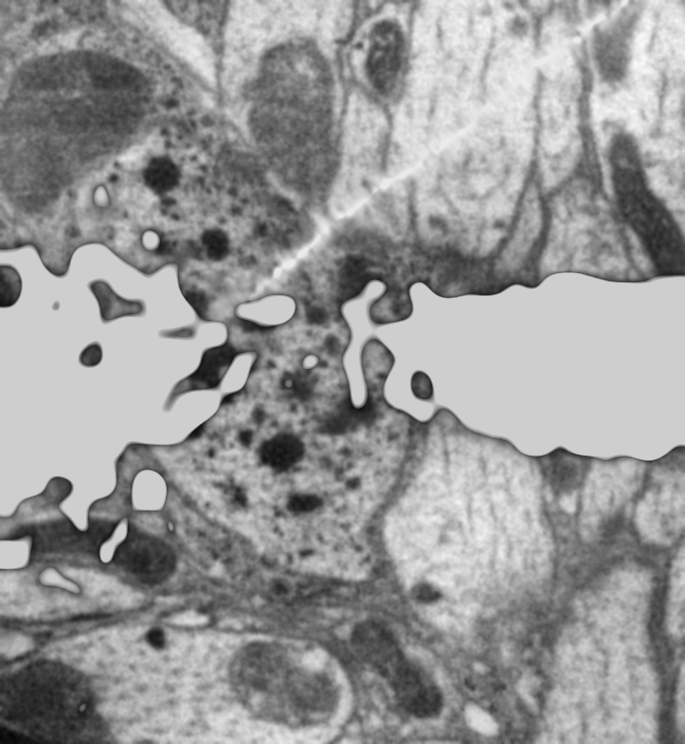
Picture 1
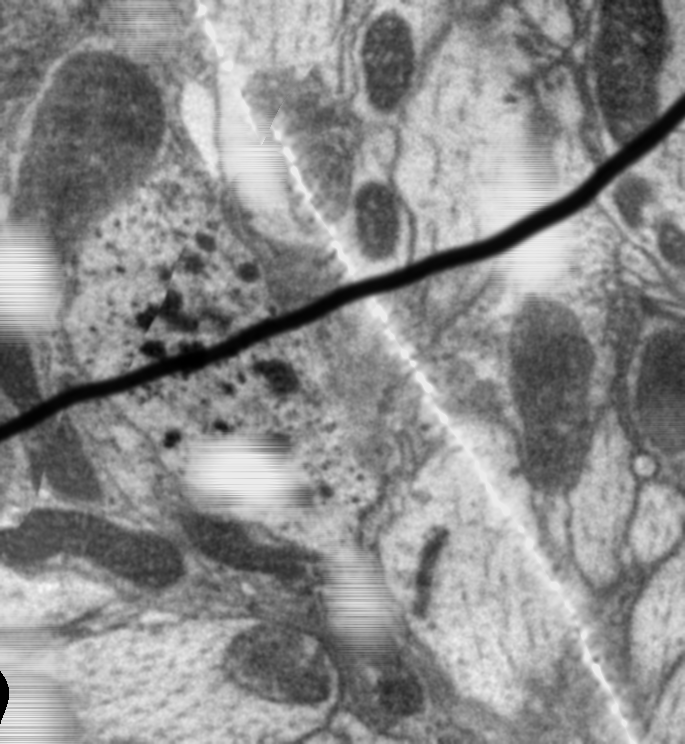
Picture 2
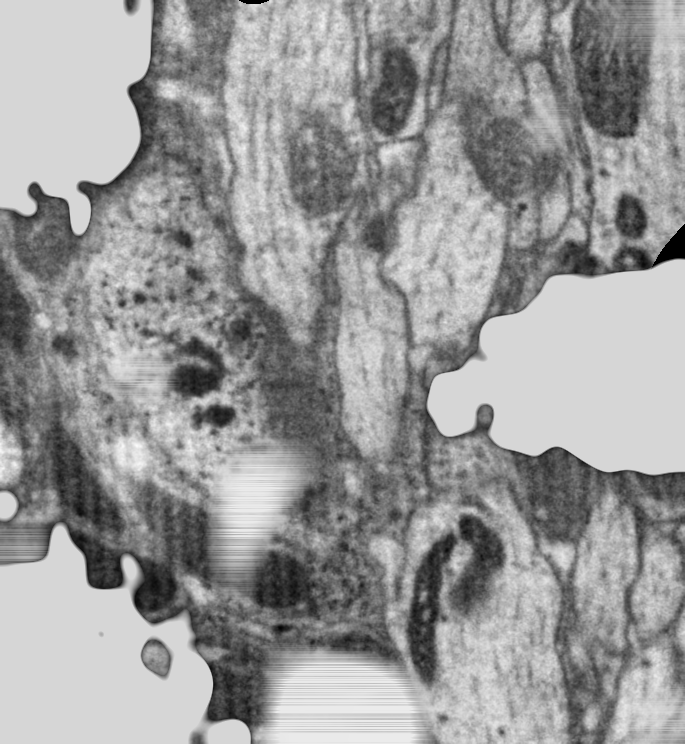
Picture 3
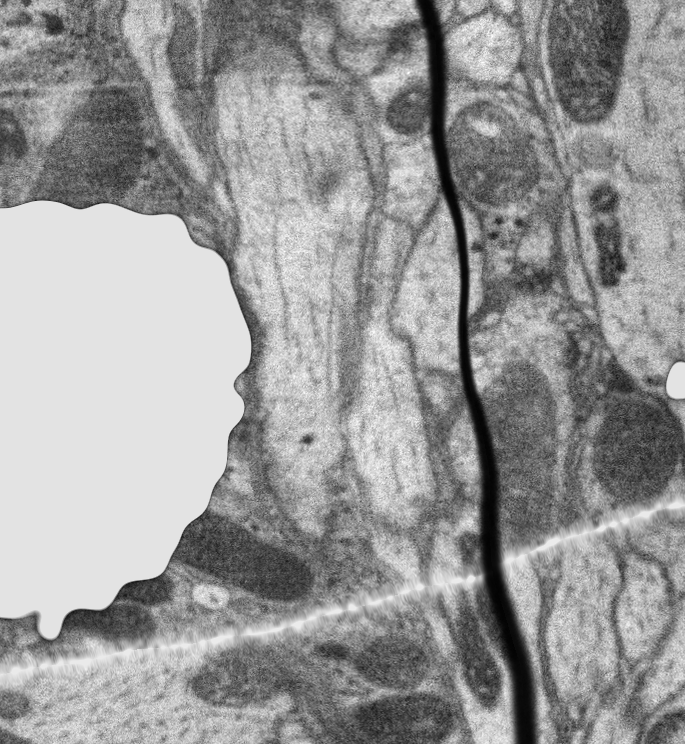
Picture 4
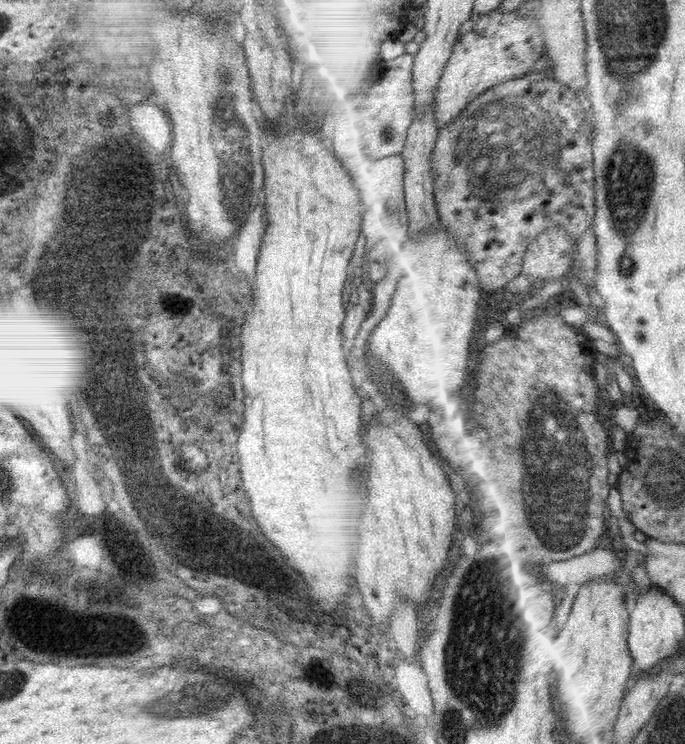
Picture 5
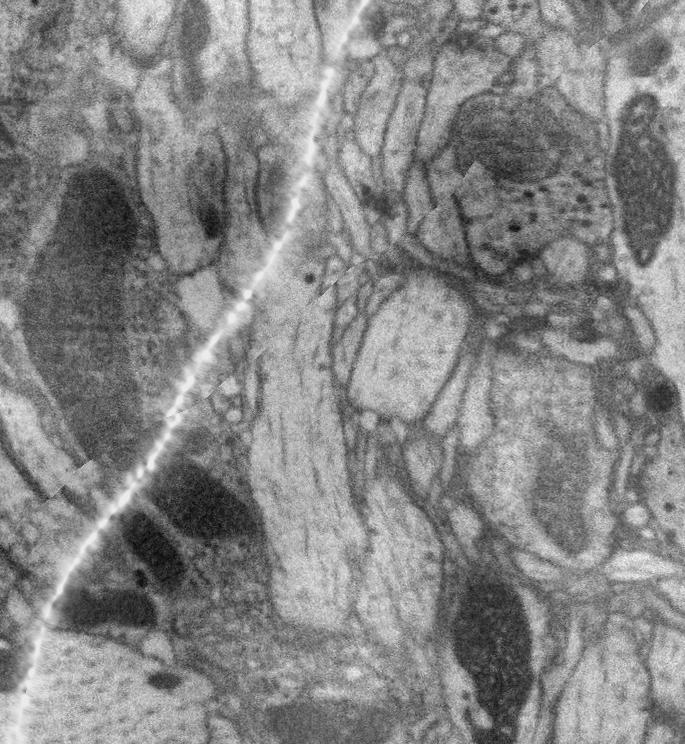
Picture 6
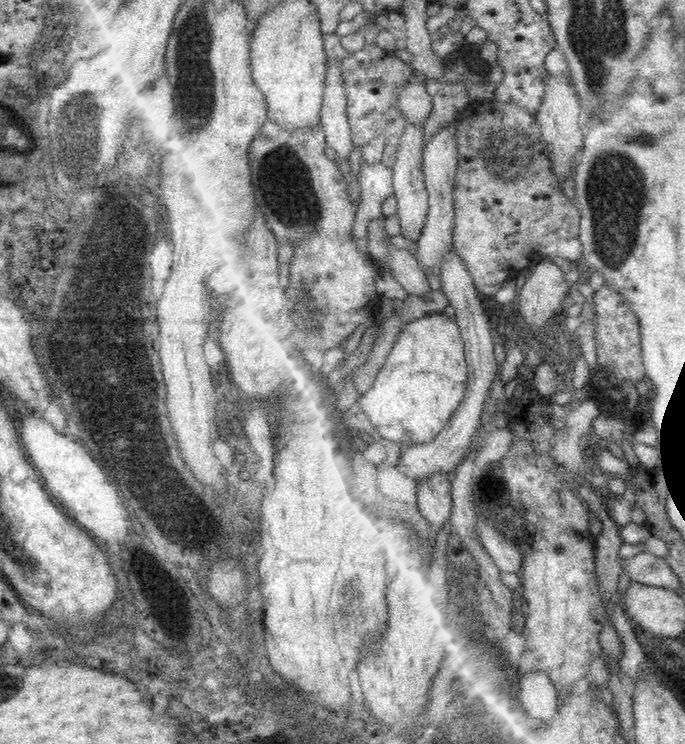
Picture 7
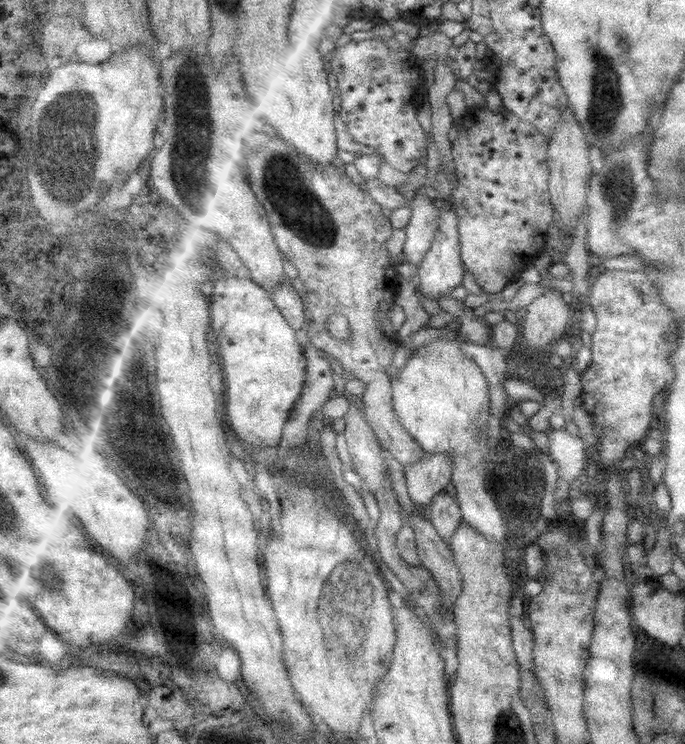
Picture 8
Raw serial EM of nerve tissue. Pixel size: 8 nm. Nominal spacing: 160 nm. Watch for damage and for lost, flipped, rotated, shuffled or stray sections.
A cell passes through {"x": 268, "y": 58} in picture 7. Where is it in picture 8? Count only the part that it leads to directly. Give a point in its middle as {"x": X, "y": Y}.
{"x": 297, "y": 101}

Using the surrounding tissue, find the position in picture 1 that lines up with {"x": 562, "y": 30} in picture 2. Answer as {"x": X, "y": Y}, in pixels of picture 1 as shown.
{"x": 542, "y": 18}

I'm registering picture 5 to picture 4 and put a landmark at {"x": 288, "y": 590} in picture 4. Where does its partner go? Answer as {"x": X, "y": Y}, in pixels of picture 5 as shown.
{"x": 291, "y": 600}

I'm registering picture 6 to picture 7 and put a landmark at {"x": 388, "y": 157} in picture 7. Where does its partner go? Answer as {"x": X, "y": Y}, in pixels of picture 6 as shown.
{"x": 376, "y": 155}

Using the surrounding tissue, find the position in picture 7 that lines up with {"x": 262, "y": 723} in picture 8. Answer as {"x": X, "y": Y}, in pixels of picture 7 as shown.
{"x": 262, "y": 737}

